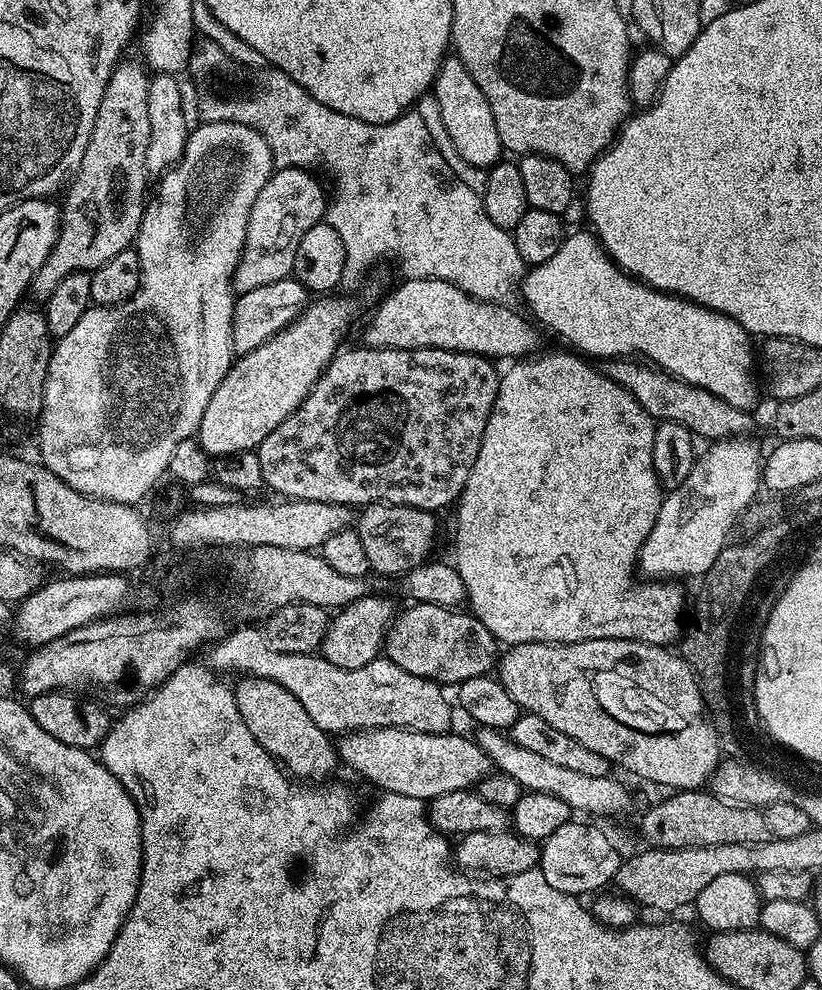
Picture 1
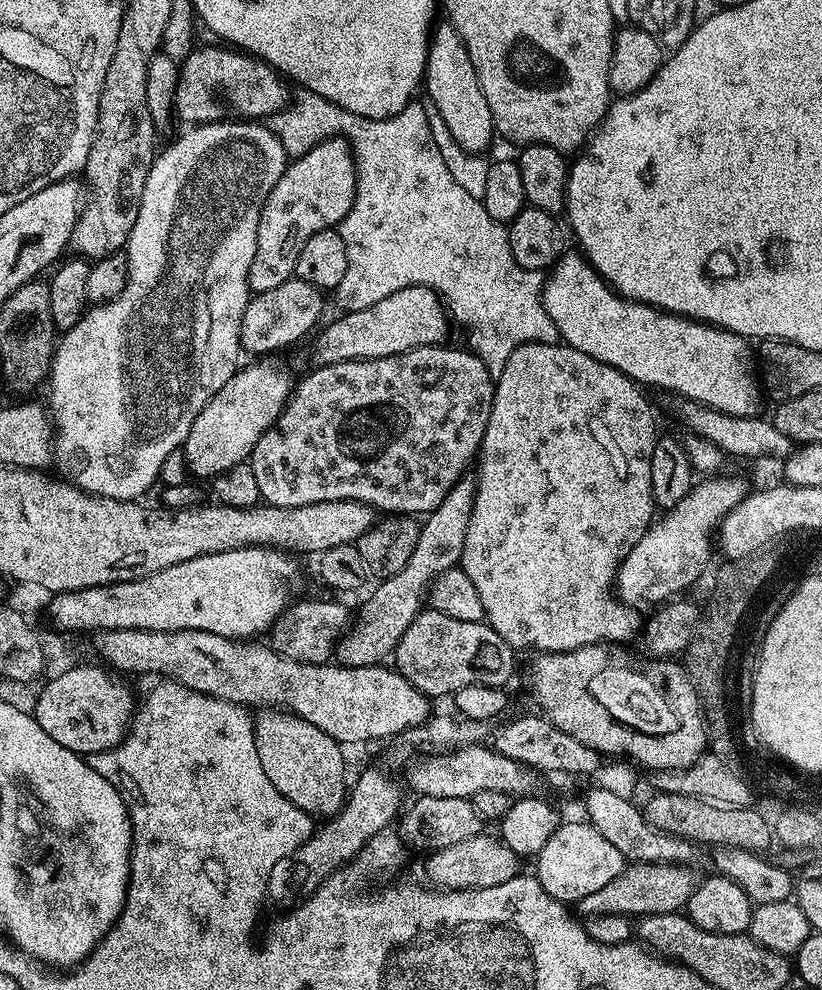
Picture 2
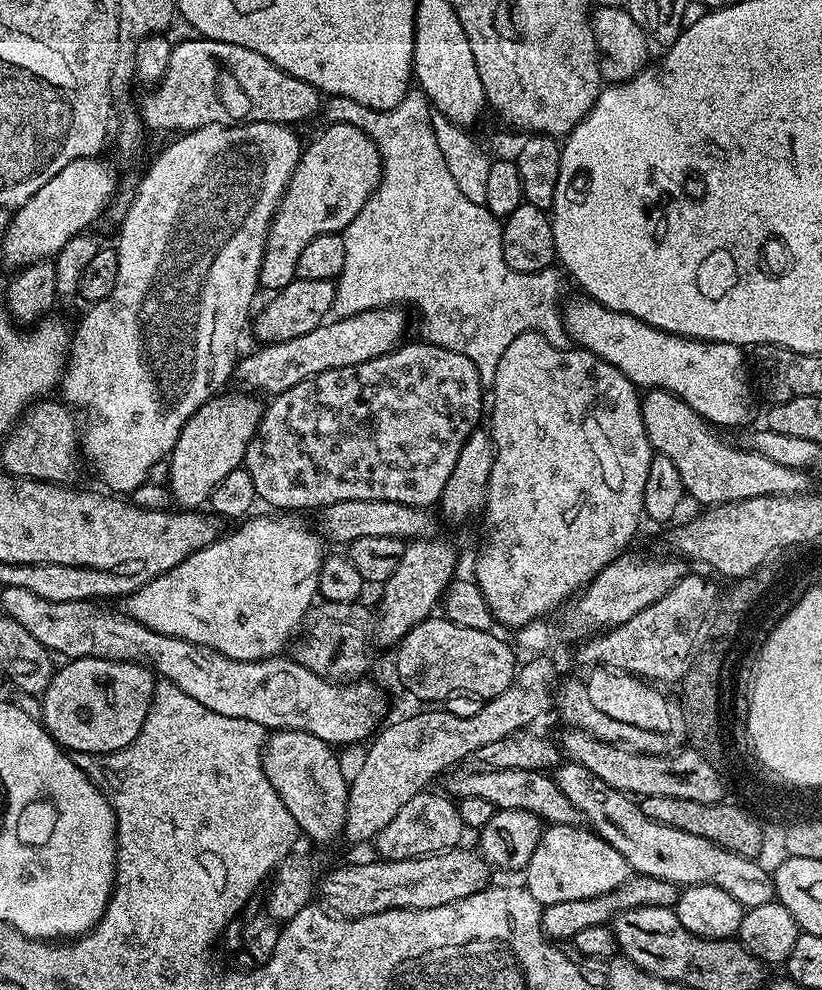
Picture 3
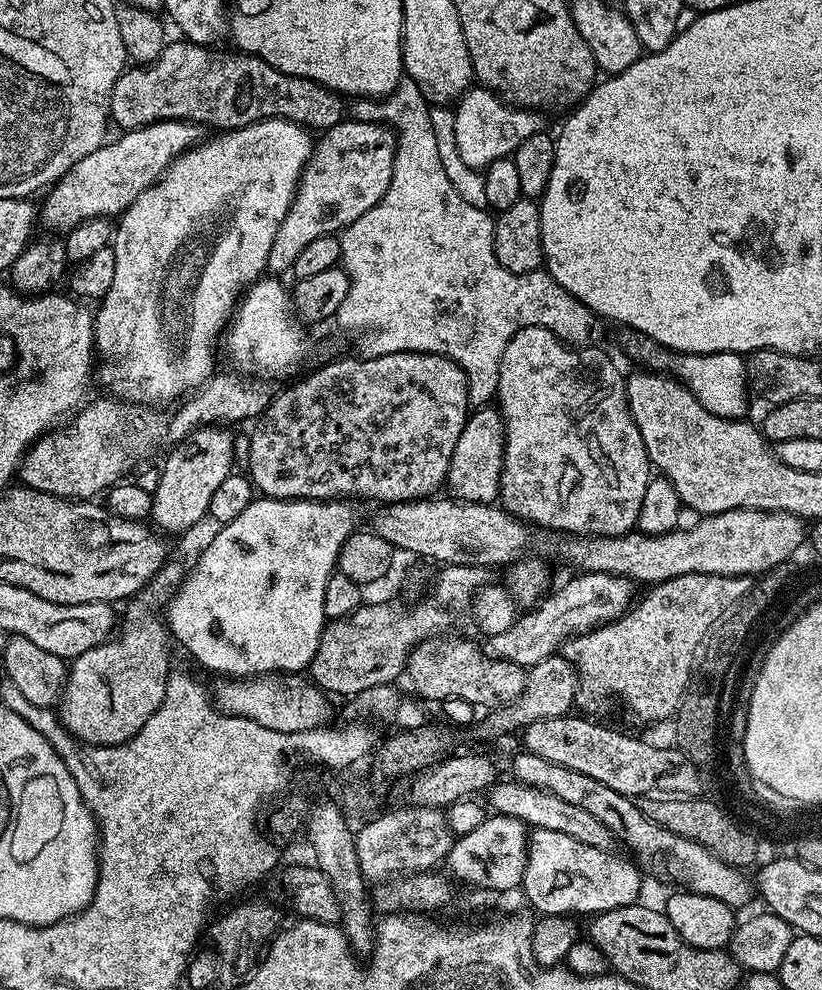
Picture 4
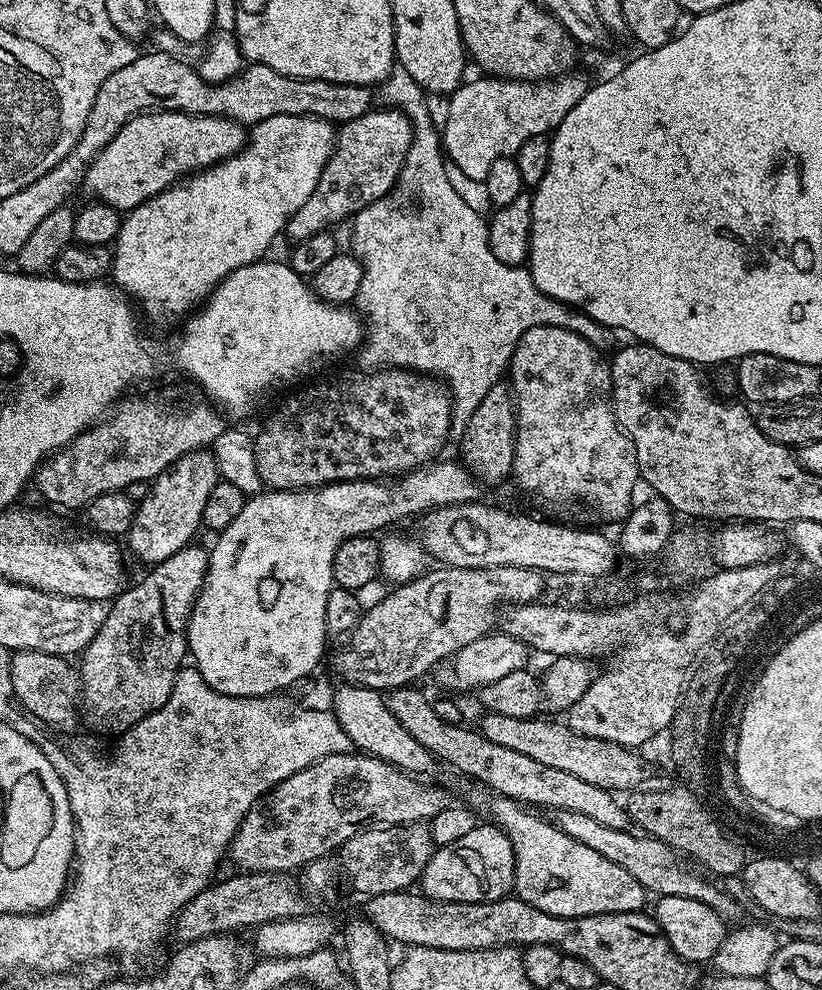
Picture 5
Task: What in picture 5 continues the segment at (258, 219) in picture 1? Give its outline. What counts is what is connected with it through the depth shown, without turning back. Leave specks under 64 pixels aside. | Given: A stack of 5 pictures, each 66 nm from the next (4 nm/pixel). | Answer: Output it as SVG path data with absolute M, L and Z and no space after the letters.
M380 106L362 114L362 118L354 118L354 122L339 125L336 144L318 178L314 194L310 194L302 210L288 220L286 236L289 236L289 241L305 240L331 229L331 224L340 224L344 219L347 221L366 206L387 196L396 186L411 145L412 123L397 108Z

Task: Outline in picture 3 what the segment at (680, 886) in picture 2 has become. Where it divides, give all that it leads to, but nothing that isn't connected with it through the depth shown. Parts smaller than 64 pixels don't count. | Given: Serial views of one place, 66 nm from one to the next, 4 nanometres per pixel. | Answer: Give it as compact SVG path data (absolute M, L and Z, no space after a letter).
M629 875L626 883L621 888L615 888L594 898L580 898L575 902L554 902L543 909L544 918L542 925L545 933L553 941L575 941L578 930L586 930L590 926L608 924L620 912L631 908L645 908L646 906L658 906L659 908L672 908L676 899L680 897L681 889L675 884L652 878L650 876Z

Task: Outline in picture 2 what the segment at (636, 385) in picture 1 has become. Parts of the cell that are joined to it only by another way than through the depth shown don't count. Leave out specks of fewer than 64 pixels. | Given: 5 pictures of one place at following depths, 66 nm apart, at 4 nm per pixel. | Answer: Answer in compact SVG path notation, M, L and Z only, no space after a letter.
M676 398L673 401L672 408L676 411L677 418L689 428L687 431L713 444L725 457L745 456L748 460L764 460L769 456L770 459L780 462L794 451L794 442L786 438L782 430L775 428L771 419L764 417L763 420L763 415L731 416L702 406L693 400Z

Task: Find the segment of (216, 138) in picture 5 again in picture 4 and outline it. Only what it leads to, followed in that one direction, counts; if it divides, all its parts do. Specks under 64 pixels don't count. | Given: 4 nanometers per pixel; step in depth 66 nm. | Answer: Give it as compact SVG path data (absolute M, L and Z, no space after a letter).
M159 120L153 124L144 124L140 128L125 131L120 134L124 136L118 137L117 140L109 139L101 144L98 150L86 154L86 158L78 158L78 162L74 162L74 166L70 166L70 170L66 170L66 174L47 189L48 197L45 198L44 205L41 203L38 208L39 219L48 228L67 230L95 216L119 217L138 198L138 194L142 194L155 180L159 180L160 175L187 148L200 143L202 139L200 132L202 132L201 125L189 124L187 120Z

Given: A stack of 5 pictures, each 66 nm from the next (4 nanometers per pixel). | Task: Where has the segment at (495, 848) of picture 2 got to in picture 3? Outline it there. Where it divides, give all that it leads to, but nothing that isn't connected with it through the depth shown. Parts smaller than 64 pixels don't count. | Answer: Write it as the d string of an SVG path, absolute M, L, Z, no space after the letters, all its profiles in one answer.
M457 846L446 852L409 860L376 858L373 864L336 868L319 877L319 899L324 899L323 907L333 916L346 920L357 920L359 916L373 916L396 908L423 910L453 904L456 900L464 901L489 887L490 865L479 851L463 852L462 849Z

